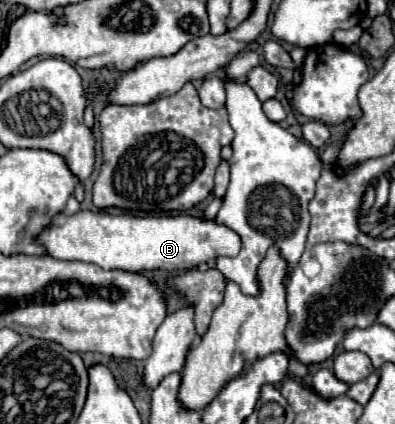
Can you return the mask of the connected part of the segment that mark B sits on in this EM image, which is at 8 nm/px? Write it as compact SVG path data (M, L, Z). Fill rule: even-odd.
M81 210L73 216L59 214L51 228L39 236L47 244L47 252L55 260L79 260L101 266L103 270L191 270L197 264L217 256L237 256L241 240L231 228L187 214L179 216L127 216L107 212Z

